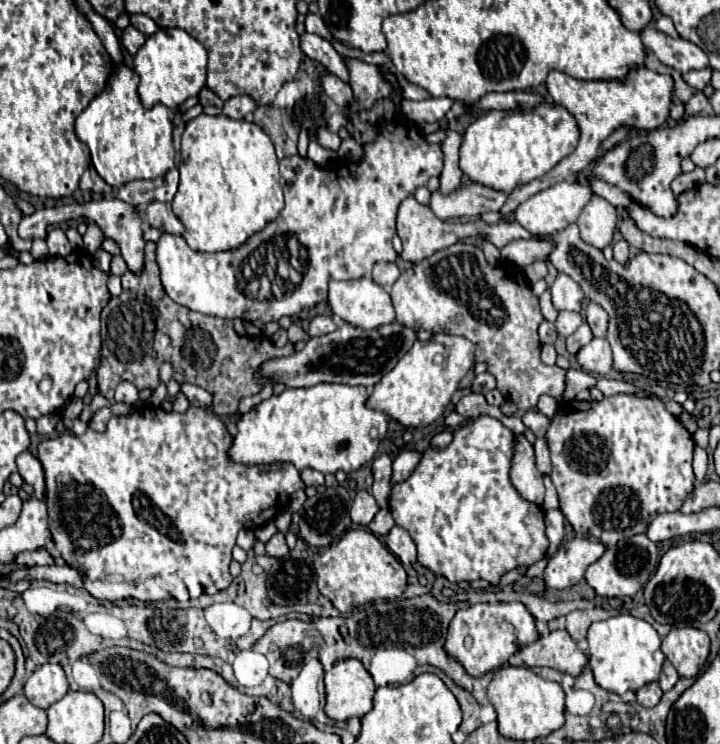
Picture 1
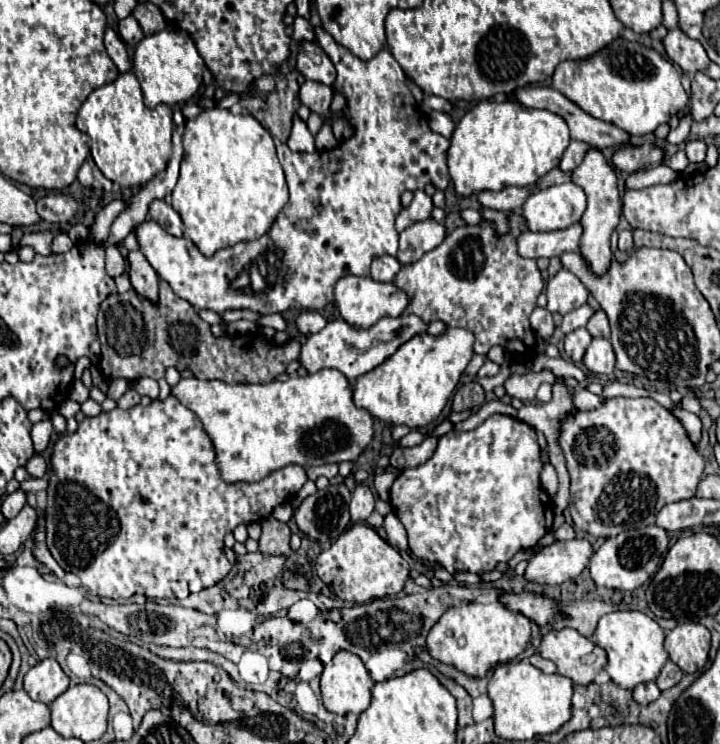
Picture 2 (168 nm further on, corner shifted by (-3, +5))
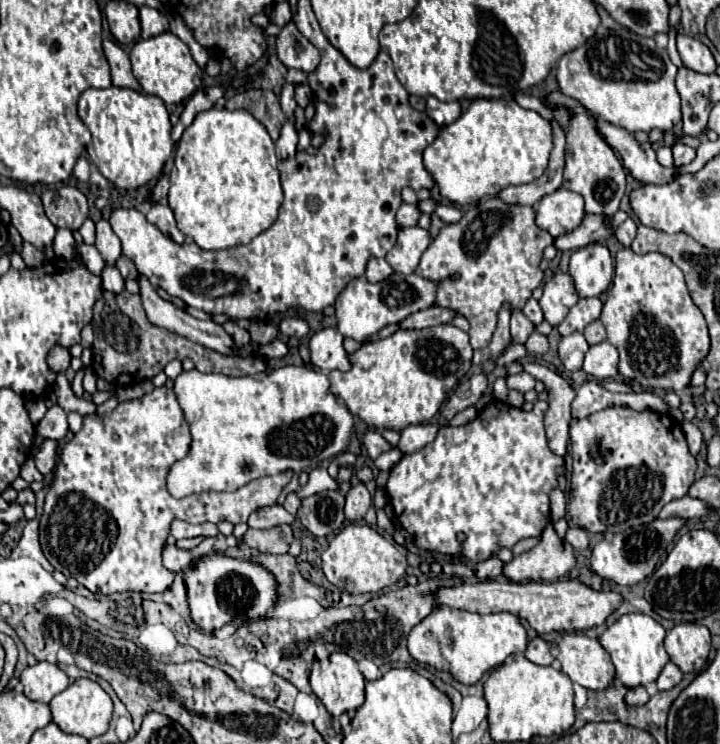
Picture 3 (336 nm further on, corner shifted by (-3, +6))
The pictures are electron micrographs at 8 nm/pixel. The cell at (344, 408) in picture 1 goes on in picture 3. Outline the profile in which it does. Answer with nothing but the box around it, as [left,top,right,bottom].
[167,366,355,498]

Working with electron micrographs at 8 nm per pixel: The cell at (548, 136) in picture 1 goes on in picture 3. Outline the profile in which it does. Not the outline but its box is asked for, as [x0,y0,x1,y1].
[423,98,553,204]

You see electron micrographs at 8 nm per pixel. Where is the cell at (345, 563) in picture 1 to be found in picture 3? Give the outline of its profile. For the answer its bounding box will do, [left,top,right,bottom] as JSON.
[321,524,407,594]

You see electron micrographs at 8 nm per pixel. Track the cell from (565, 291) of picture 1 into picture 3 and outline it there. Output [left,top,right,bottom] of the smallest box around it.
[539,272,579,328]

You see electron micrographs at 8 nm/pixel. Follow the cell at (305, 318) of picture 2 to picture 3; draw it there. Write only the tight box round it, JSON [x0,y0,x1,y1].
[279,318,311,338]

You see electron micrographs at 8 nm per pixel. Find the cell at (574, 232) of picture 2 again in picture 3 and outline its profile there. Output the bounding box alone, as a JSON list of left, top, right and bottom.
[553,216,613,252]

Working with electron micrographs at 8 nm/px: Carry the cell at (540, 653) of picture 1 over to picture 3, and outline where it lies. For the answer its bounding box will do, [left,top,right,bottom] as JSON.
[557,632,615,690]

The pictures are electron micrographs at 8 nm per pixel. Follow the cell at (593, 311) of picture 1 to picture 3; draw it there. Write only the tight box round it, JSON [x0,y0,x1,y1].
[583,320,607,346]

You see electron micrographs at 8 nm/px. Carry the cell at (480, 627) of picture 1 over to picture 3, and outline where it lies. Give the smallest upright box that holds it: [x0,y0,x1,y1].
[407,606,527,684]

